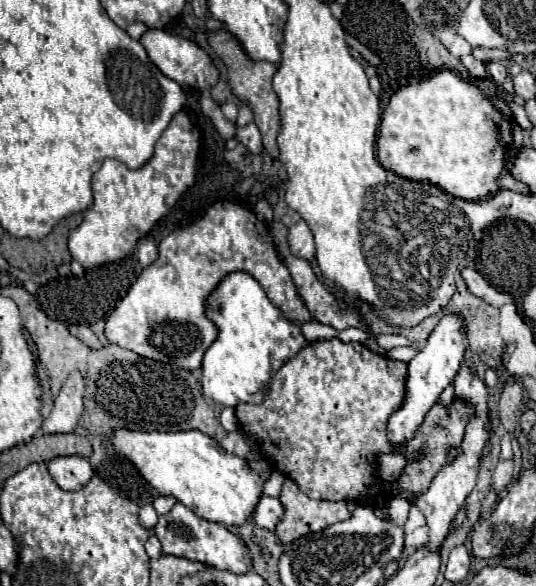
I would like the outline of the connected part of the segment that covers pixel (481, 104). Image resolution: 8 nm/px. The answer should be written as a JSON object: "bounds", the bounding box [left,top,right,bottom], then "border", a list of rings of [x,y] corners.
{"bounds":[378,71,512,201],"border":[[[440,71],[426,81],[406,85],[390,97],[382,113],[378,159],[384,169],[412,181],[430,181],[446,193],[480,201],[496,193],[504,155],[512,143],[512,125],[480,89],[456,71]]]}

